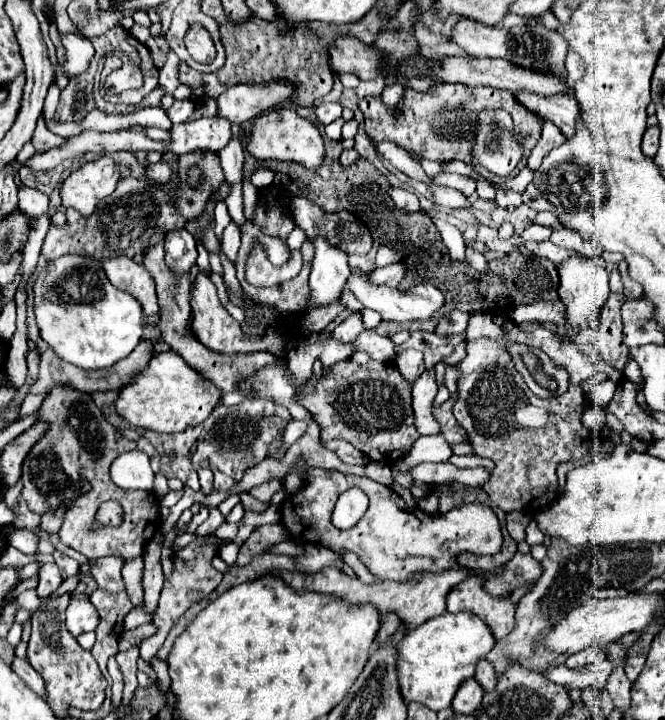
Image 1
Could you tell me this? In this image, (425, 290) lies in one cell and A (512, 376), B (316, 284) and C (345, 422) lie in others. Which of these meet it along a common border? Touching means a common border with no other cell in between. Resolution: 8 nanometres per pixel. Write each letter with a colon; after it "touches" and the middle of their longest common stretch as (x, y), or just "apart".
A: apart
B: touches (346, 278)
C: apart

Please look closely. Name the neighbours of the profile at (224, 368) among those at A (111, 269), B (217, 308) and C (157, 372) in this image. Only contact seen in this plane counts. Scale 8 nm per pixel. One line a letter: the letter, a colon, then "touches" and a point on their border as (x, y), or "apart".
A: touches (155, 285)
B: touches (229, 353)
C: touches (196, 370)

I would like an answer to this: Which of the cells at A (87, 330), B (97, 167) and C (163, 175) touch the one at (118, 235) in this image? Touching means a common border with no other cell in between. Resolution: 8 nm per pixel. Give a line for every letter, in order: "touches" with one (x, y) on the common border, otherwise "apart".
A: touches (75, 254)
B: touches (96, 206)
C: touches (157, 183)

